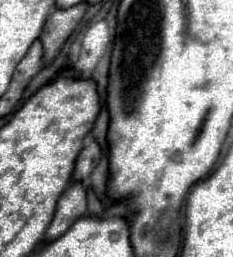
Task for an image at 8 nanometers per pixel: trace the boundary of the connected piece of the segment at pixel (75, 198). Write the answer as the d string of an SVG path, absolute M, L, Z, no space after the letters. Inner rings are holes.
M72 181L68 185L68 189L62 193L62 197L58 199L58 207L56 207L56 215L46 231L44 241L54 241L58 239L62 233L66 233L66 229L78 219L84 217L88 211L88 203L86 203L86 189L80 181Z

